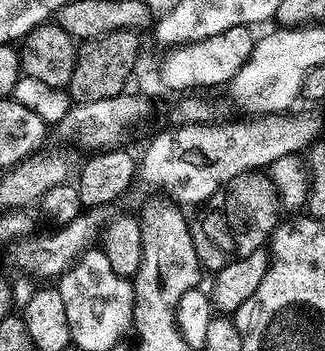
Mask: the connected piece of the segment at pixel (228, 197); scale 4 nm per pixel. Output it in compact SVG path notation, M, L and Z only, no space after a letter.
M256 170L253 172L242 172L237 174L237 178L229 178L229 182L225 186L221 186L205 201L205 209L207 213L203 216L199 228L197 224L197 232L207 244L216 244L223 252L231 252L236 257L245 254L253 254L253 250L264 247L271 239L271 233L281 223L281 205L279 203L279 195L273 186L270 175L266 171Z

